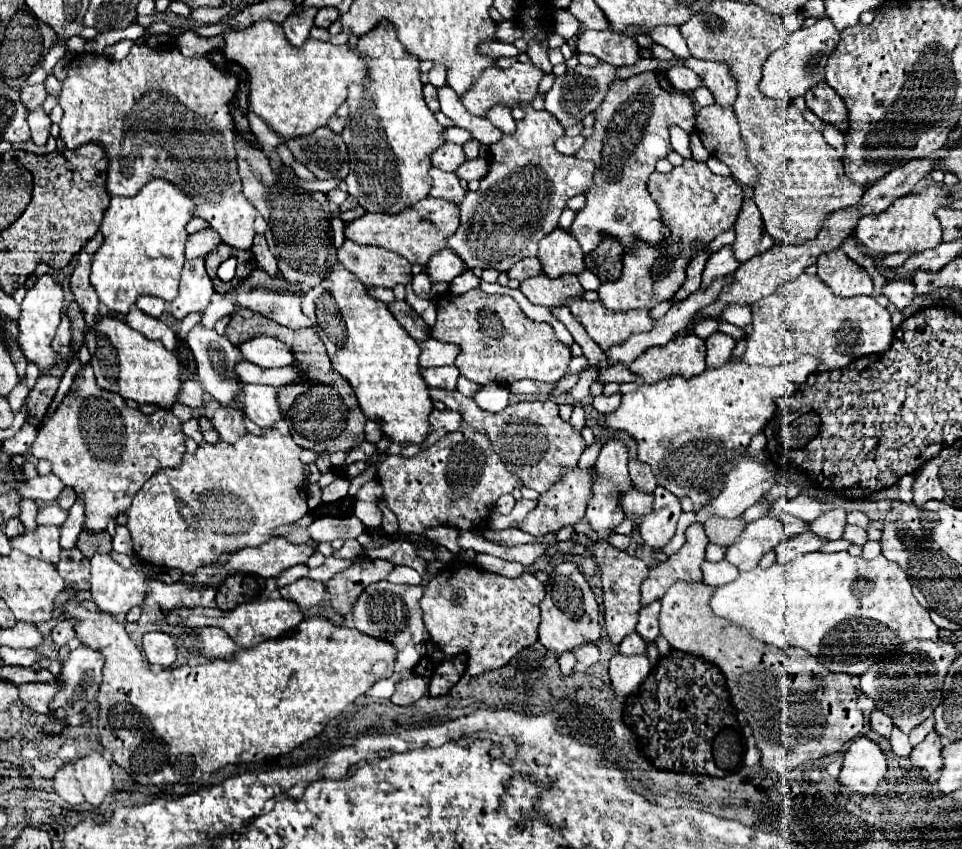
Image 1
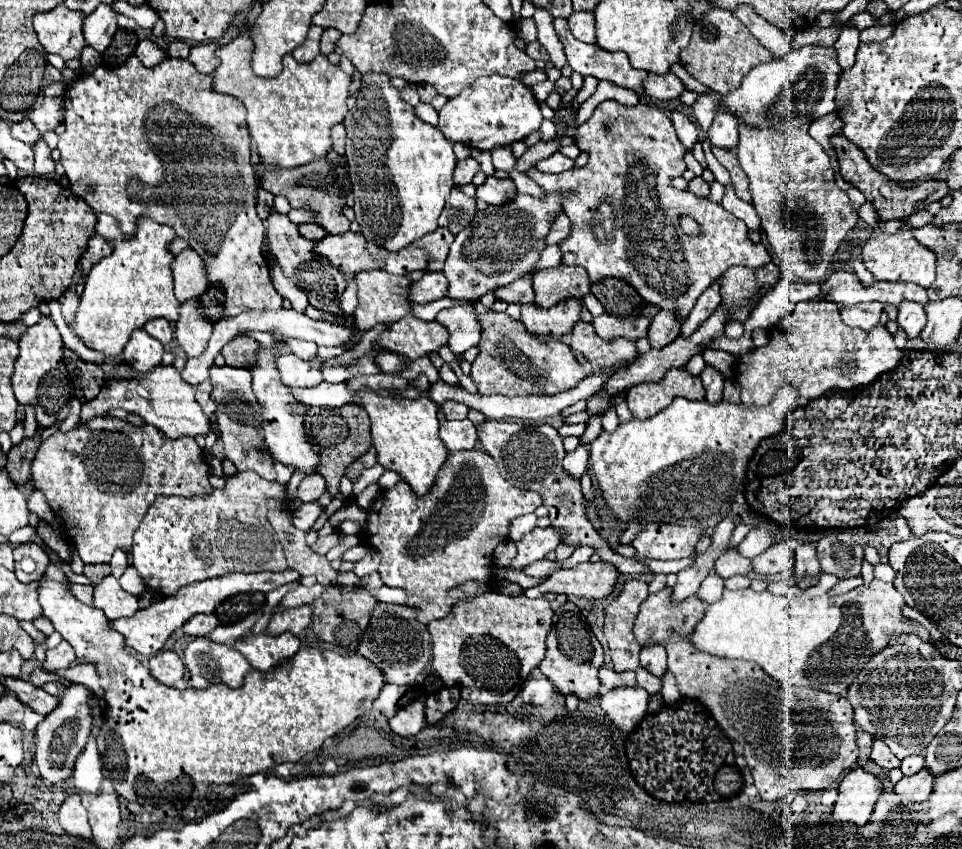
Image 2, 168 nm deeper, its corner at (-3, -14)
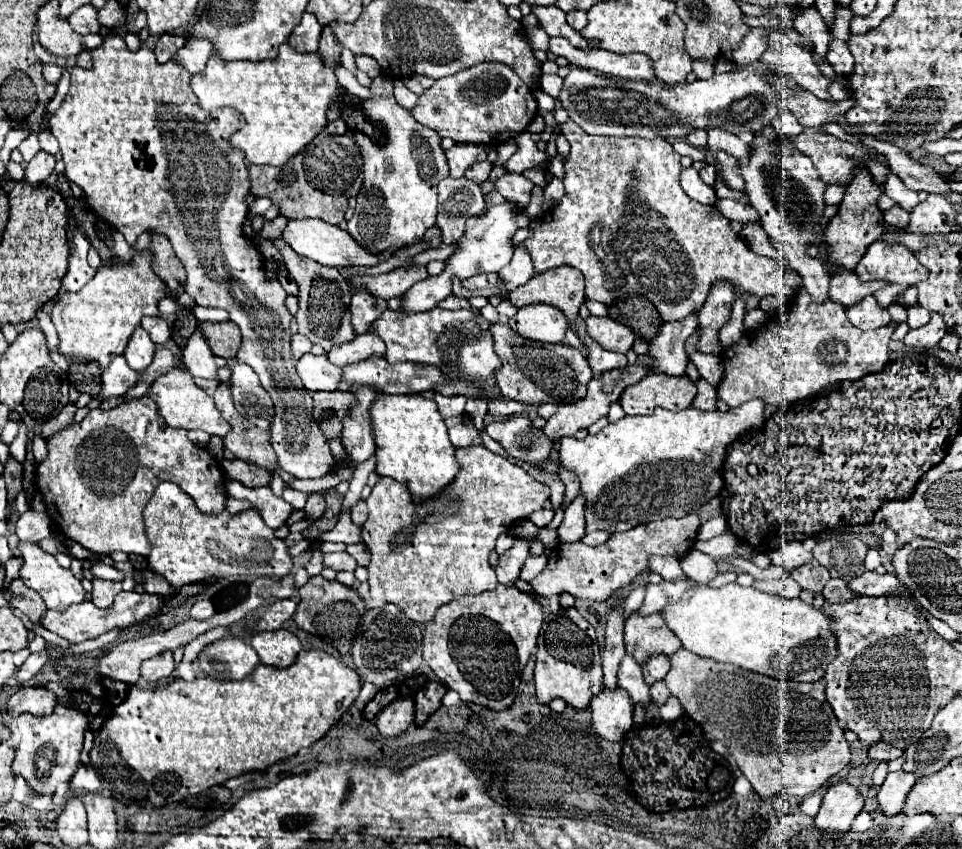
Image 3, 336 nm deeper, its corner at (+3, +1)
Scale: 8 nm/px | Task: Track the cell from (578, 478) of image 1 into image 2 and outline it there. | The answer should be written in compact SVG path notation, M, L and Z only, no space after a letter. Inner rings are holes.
M535 528L523 540L517 542L517 556L511 560L507 570L523 572L529 564L543 560L551 550L559 546L561 534L553 528Z

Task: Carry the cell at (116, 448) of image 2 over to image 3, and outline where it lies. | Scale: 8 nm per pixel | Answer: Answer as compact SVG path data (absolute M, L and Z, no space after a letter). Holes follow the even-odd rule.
M149 397L131 399L109 411L91 409L81 423L73 423L71 427L49 435L47 457L37 463L37 487L45 499L49 517L67 537L93 553L105 555L111 551L149 555L149 541L145 541L141 511L161 481L177 483L189 497L195 499L203 513L213 513L221 511L227 501L223 477L225 473L205 447L193 445L185 429L169 429L169 425L161 421L161 415Z

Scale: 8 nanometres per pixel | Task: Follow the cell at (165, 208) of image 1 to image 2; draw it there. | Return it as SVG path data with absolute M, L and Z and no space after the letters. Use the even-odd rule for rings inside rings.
M97 214L95 232L111 240L113 252L95 264L87 276L85 290L81 294L79 308L69 324L75 336L91 350L103 352L105 356L119 356L131 338L135 328L143 328L147 320L165 318L169 322L179 320L179 308L173 294L171 262L173 254L167 250L169 242L177 236L171 226L161 226L151 218L139 218L137 234L127 236L119 230L115 220L107 214Z

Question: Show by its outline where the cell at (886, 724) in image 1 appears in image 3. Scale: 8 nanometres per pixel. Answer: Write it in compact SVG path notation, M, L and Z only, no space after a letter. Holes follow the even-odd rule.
M885 741L873 743L873 745L869 747L869 757L875 759L875 761L891 761L891 759L897 759L897 757L901 757L901 755L903 755L901 749L893 747L893 745L885 743Z

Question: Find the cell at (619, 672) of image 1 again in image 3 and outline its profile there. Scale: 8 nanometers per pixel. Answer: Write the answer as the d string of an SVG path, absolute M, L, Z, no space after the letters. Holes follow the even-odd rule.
M603 689L591 699L593 729L609 741L621 741L633 727L633 699L627 689Z

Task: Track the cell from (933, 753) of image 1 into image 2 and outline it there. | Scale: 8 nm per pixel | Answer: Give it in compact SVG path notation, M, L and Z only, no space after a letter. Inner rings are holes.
M923 768L921 772L917 772L913 776L901 778L893 786L893 792L899 794L909 804L921 804L921 802L925 802L931 796L933 780L935 780L935 776Z

